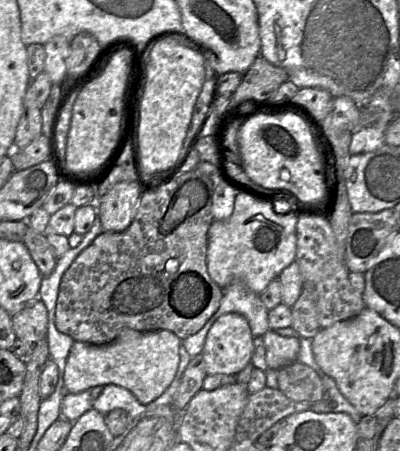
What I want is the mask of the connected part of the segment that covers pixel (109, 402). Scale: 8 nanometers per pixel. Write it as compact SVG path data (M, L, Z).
M182 342L179 348L179 356L180 362L172 384L160 397L158 397L152 403L142 404L126 388L115 384L109 384L102 388L98 398L93 401L93 408L104 415L113 409L123 409L127 412L131 420L129 429L133 428L143 417L141 415L150 413L159 406L171 404L172 398L179 387L182 375L184 374L184 371L186 370L186 367L191 360L191 356L182 345Z

